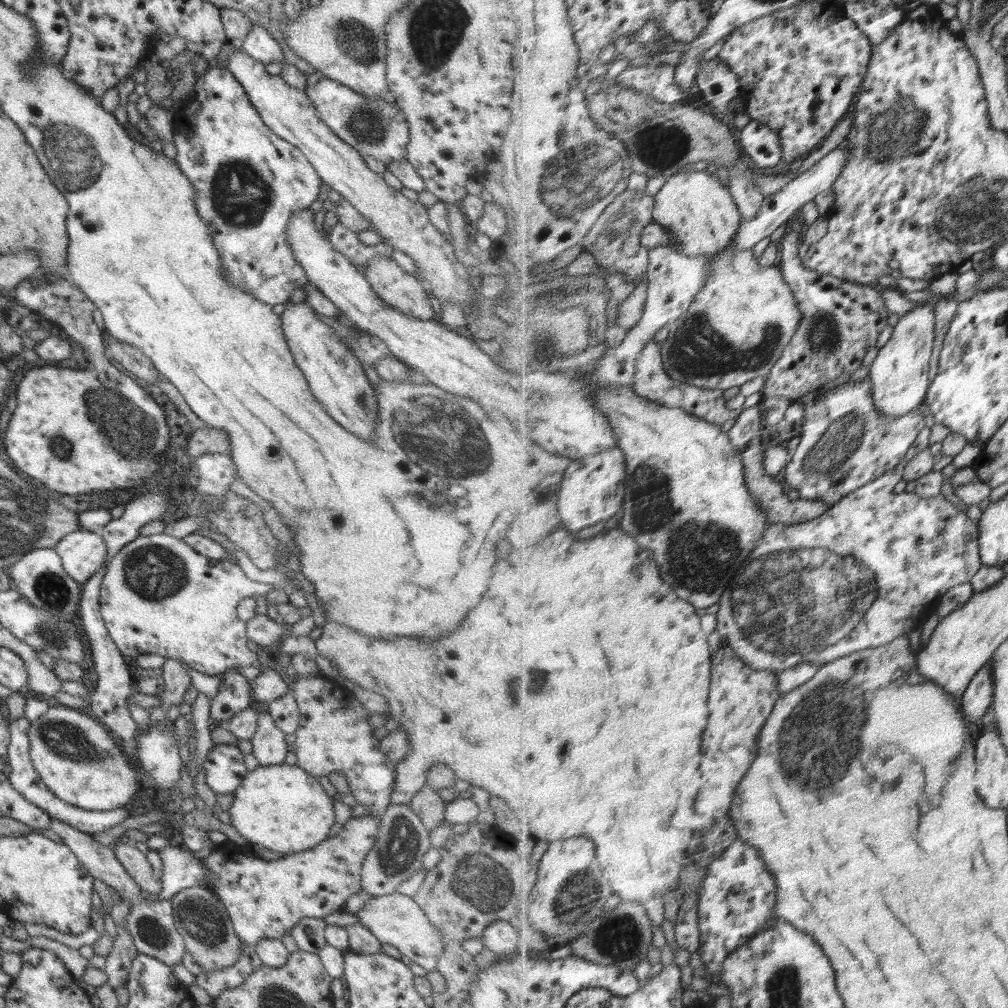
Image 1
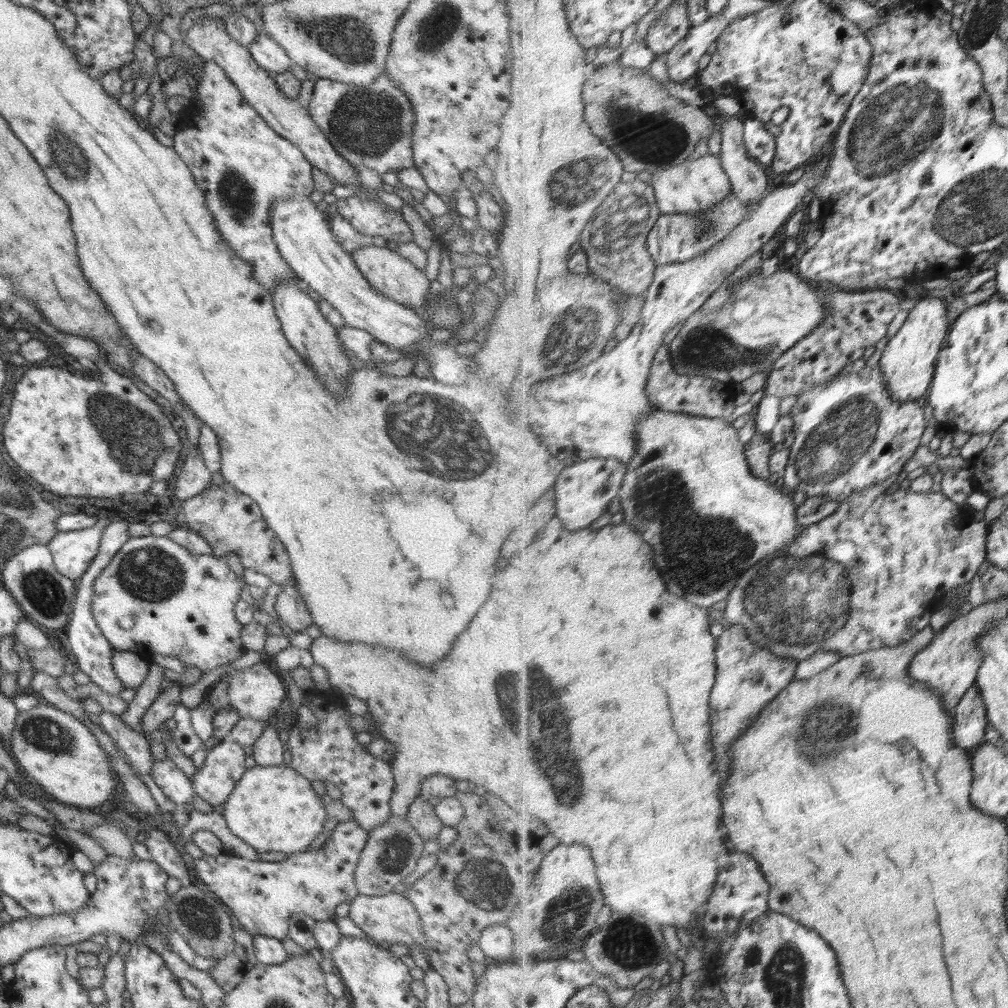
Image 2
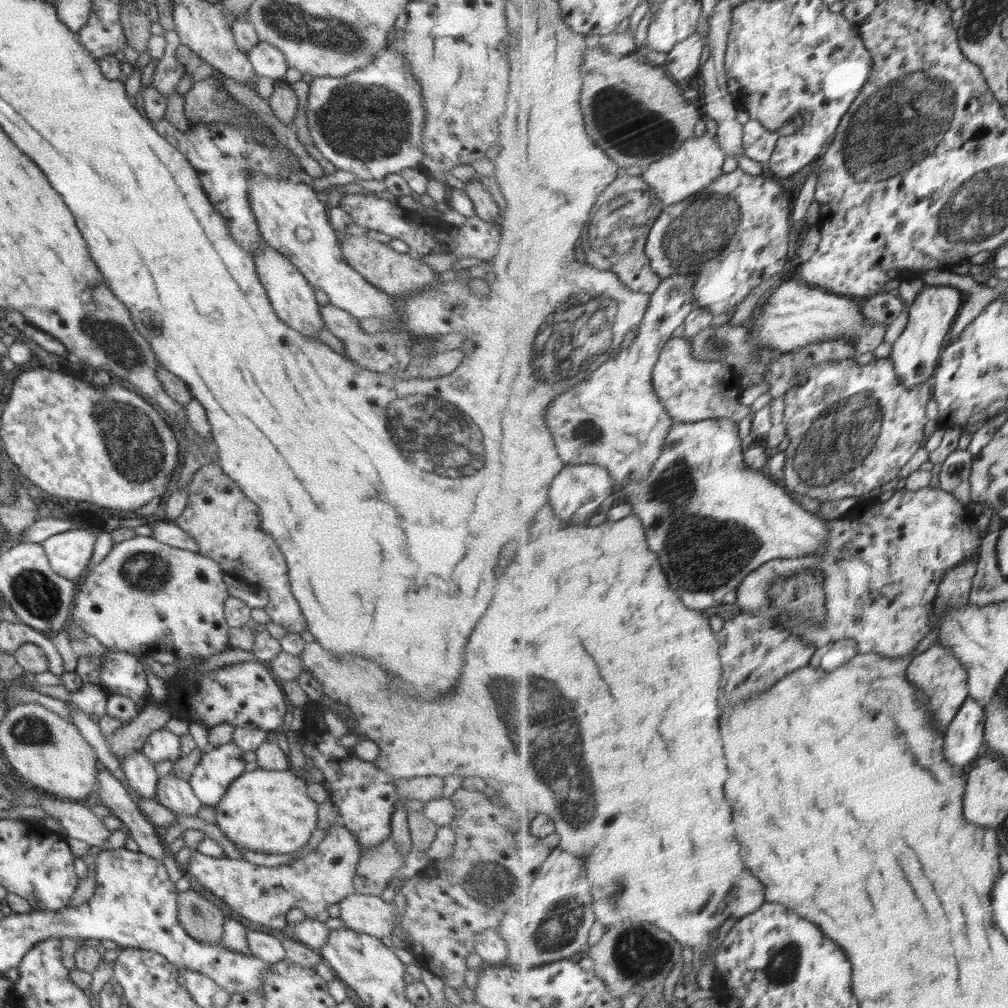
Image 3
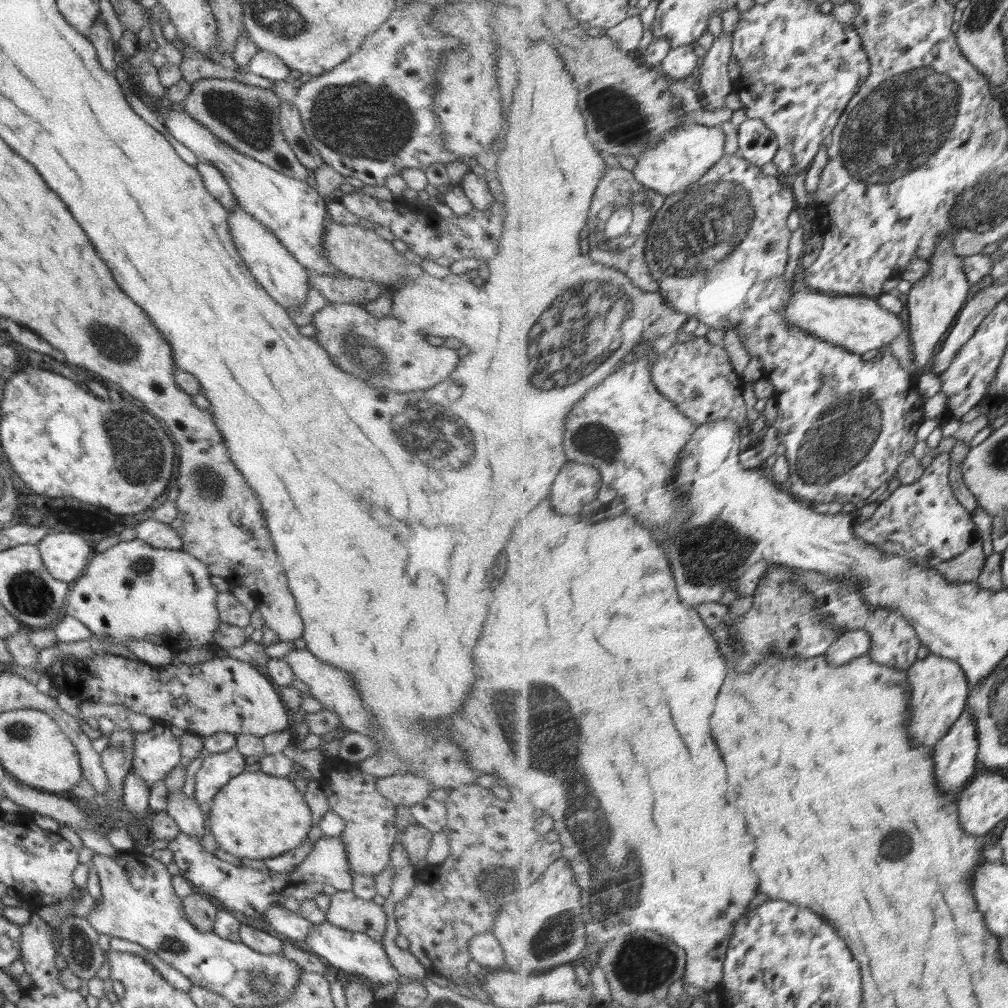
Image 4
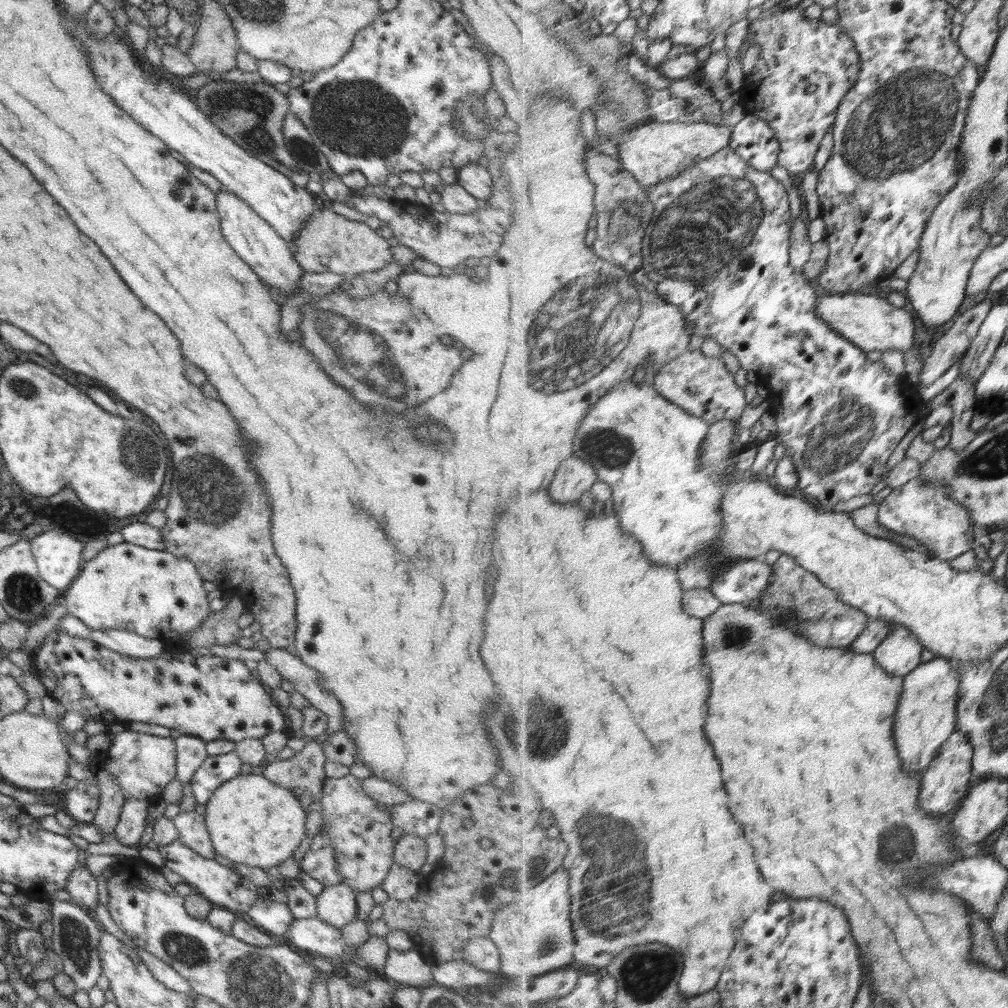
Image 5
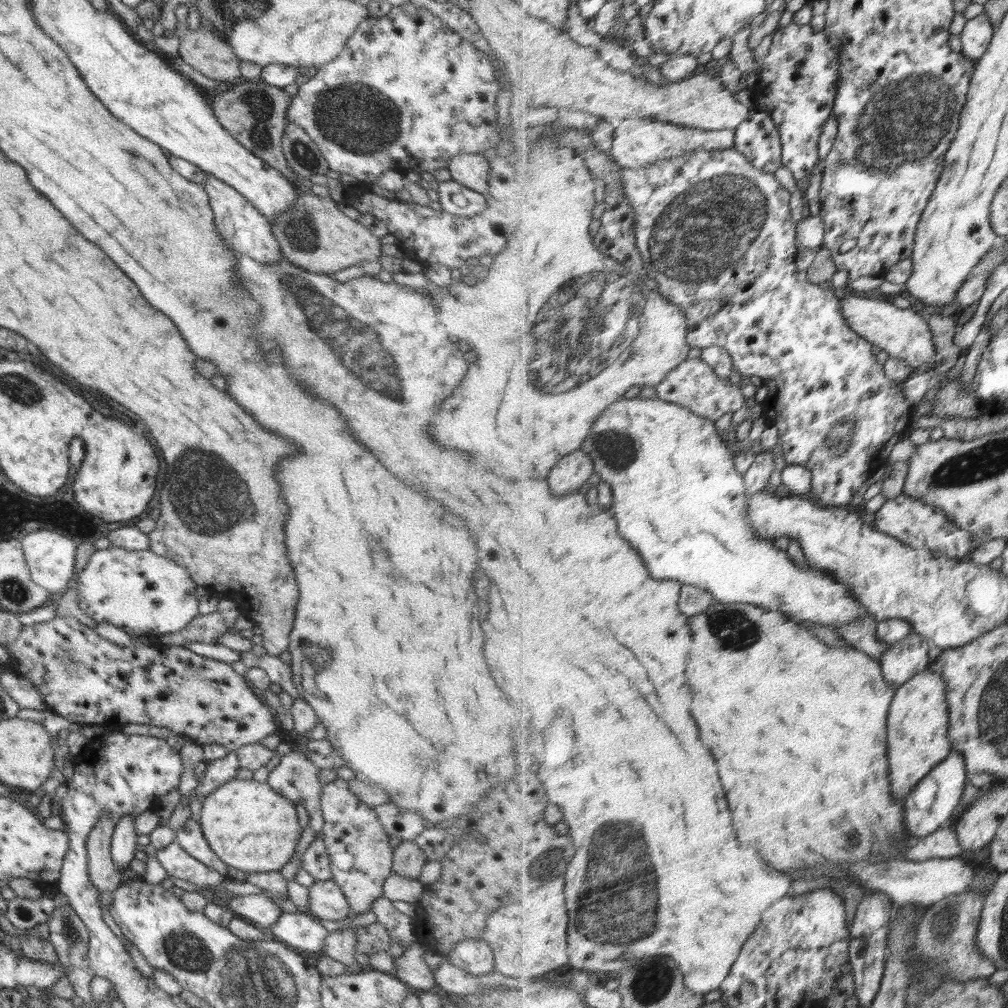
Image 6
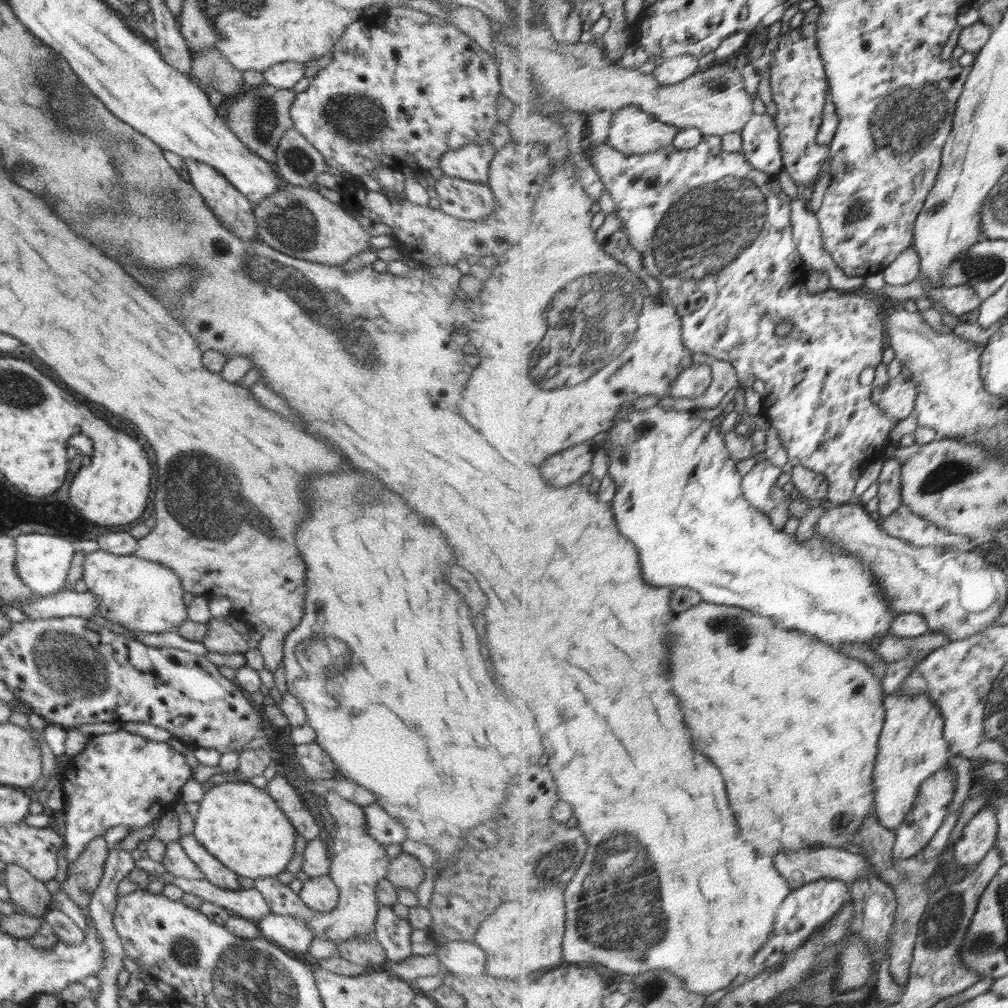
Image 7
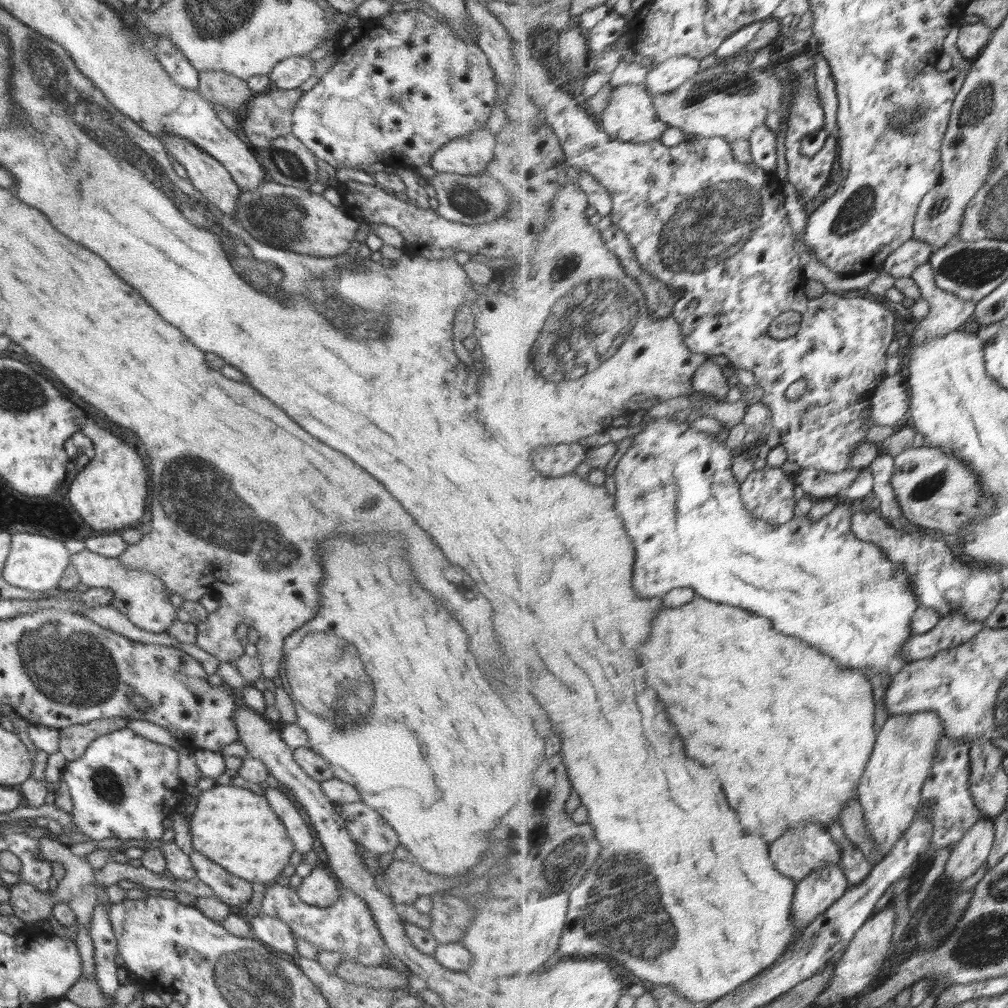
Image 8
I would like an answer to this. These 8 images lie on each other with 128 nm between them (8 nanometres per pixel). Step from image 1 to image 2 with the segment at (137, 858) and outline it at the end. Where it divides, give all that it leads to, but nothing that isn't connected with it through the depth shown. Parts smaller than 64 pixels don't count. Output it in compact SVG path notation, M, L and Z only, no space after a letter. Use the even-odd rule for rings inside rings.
M104 824L91 828L86 828L84 832L96 839L100 846L107 852L107 854L115 854L120 858L130 860L135 856L135 851L132 850L133 840L128 838L126 833L110 824Z

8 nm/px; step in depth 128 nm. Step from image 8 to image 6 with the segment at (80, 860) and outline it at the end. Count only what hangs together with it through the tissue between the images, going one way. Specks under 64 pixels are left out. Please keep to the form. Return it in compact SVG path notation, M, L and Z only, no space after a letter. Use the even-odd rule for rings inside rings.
M102 815L86 839L88 855L88 880L97 890L116 890L121 885L121 874L114 868L111 857L111 838L115 822Z

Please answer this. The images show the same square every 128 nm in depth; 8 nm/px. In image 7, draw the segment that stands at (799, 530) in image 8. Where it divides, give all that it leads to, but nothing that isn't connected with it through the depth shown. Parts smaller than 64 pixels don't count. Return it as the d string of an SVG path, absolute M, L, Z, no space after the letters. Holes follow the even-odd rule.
M656 405L650 409L631 409L626 413L615 418L616 421L611 428L611 433L607 439L602 439L596 443L596 449L603 448L609 456L609 472L601 479L600 500L602 502L613 502L613 509L619 529L626 538L632 540L639 546L641 562L643 565L643 576L656 587L689 587L703 595L703 601L712 602L720 605L740 606L748 608L754 614L760 616L773 617L776 624L786 630L798 630L806 634L817 636L820 640L827 642L836 648L848 643L860 643L872 648L876 639L881 639L886 635L892 635L892 624L900 613L892 609L892 601L884 595L884 589L875 580L874 571L865 564L861 556L857 554L847 554L841 546L833 546L831 542L826 542L815 535L814 538L806 542L800 542L797 532L789 532L773 525L771 516L764 512L760 507L754 506L745 494L743 487L744 475L740 470L740 463L731 455L731 450L726 444L725 433L718 431L712 421L698 418L694 411L676 410L674 408L662 408Z

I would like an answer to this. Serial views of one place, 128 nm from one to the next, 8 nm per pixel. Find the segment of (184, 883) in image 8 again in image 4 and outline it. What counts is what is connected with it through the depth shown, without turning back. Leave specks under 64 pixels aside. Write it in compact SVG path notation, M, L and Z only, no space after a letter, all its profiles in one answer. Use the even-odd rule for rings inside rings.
M276 905L265 912L262 920L268 922L274 930L284 934L286 938L296 942L304 942L313 927L313 923L298 913L294 914L291 910Z

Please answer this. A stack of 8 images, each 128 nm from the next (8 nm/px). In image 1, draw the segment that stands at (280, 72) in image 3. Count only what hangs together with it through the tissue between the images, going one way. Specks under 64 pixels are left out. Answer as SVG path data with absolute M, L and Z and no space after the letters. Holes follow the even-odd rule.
M252 24L250 30L238 44L244 53L249 54L254 61L261 62L262 65L270 62L286 63L282 49L263 26Z

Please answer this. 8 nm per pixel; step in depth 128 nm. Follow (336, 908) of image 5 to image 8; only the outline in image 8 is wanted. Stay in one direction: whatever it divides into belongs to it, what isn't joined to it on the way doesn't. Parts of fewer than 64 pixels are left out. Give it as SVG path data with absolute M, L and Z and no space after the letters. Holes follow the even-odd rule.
M313 869L310 876L302 880L302 884L295 889L305 907L324 908L330 906L341 893L340 884L337 884L324 872Z

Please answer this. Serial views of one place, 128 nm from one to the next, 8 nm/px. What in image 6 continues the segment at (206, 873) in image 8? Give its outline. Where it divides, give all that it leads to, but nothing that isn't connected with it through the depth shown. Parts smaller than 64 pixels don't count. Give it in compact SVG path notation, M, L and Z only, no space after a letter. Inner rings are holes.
M189 818L184 822L184 826L175 831L175 842L196 860L203 862L210 870L216 870L225 878L228 876L228 866L210 848L204 838L201 826L194 819Z

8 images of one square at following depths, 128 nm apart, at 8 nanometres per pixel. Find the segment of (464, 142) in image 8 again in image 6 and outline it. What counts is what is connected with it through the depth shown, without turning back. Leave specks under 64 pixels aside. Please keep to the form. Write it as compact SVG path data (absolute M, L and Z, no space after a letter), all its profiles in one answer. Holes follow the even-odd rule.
M460 153L452 157L448 170L452 181L470 190L489 196L490 193L490 154Z

